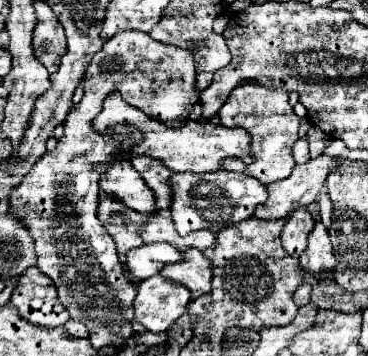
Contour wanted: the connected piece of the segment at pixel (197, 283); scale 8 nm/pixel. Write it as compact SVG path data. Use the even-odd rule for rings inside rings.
M186 250L184 262L168 264L160 272L162 276L184 284L192 292L192 300L212 290L212 262L200 250Z

